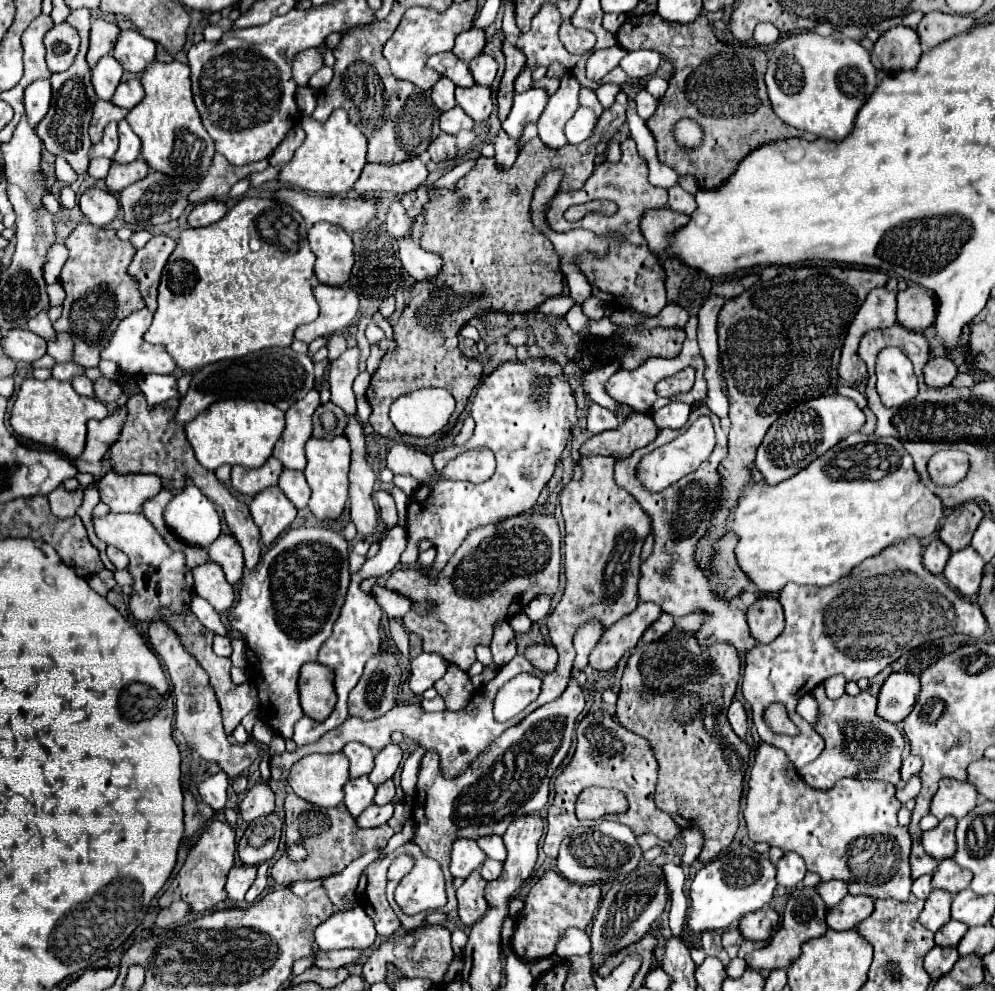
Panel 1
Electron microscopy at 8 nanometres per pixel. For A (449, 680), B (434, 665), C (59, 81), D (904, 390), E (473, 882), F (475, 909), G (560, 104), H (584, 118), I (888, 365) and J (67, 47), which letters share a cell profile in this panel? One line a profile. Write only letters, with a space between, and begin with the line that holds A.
A
B
C
D I
E F
G
H
J

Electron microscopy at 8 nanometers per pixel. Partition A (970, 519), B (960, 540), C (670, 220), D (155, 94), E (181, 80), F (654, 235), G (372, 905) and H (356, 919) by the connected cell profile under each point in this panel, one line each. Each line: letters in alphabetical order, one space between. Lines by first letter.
A B
C F
D E
G
H

